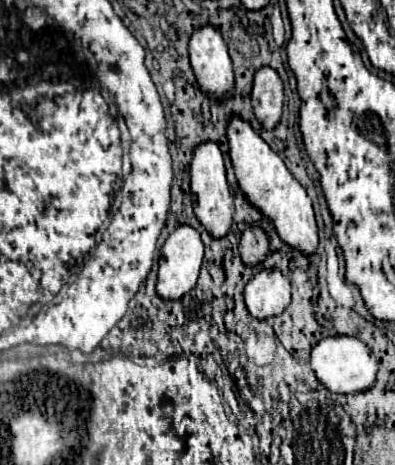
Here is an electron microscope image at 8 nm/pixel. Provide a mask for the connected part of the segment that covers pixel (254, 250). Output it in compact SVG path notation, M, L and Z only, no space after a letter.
M259 228L245 230L239 240L239 254L241 254L241 260L245 266L261 264L265 260L265 256L269 254L269 240L267 240L265 232Z

